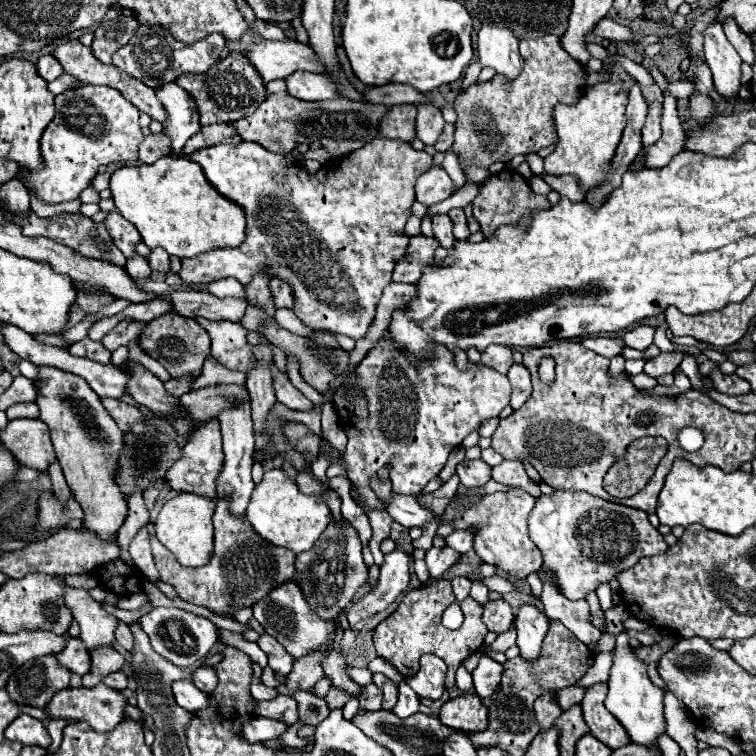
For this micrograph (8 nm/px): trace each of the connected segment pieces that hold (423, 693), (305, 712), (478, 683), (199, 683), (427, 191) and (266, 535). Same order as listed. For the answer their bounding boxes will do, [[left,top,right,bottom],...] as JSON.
[[406,654,446,700],[276,686,328,724],[472,656,502,698],[192,668,218,694],[416,166,454,206],[246,470,330,554]]

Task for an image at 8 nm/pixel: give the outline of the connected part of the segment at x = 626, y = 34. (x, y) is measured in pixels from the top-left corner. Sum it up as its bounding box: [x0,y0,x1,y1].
[592,18,632,42]

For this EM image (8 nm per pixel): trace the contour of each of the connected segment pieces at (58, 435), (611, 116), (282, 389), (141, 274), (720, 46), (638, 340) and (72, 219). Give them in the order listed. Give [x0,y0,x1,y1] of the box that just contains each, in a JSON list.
[[36,366,128,540],[544,82,628,190],[274,366,314,412],[126,254,152,280],[704,20,742,98],[622,326,654,350],[8,214,127,268]]

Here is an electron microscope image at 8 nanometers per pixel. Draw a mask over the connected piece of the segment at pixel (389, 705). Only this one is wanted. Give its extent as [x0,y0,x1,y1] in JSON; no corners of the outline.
[374,674,398,710]

